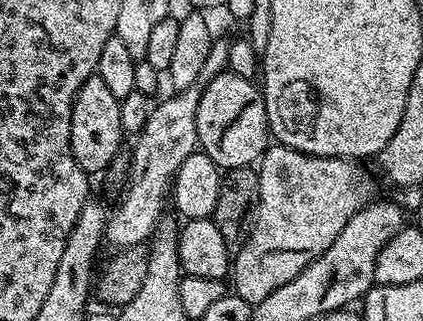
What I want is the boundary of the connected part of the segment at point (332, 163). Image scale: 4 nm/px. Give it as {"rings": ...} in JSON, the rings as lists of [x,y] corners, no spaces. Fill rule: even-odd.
{"rings":[[[267,146],[256,167],[260,181],[258,203],[254,207],[246,241],[232,259],[233,294],[252,304],[259,303],[268,297],[268,293],[276,293],[280,285],[288,285],[292,277],[302,272],[304,259],[306,263],[316,261],[316,257],[320,257],[320,253],[324,253],[324,249],[336,241],[340,229],[348,225],[350,218],[375,198],[374,187],[362,167],[365,166],[361,162],[352,159],[305,155],[291,147]],[[302,251],[310,252],[302,259]]]}

